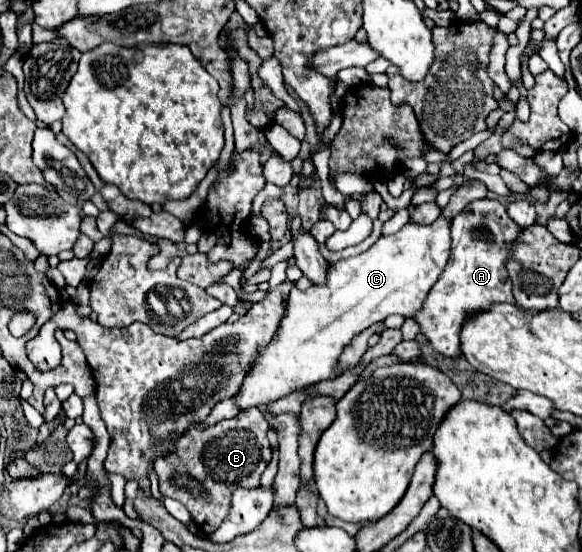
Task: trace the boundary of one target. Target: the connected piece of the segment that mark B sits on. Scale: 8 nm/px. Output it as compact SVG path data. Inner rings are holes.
M251 408L251 410L239 412L231 420L217 422L213 428L185 432L179 438L177 446L173 446L173 454L155 460L155 472L159 476L159 490L165 496L175 498L183 506L187 506L199 530L209 536L225 520L233 490L259 486L259 478L271 460L271 446L267 440L267 430L269 430L269 424L265 420L265 414L257 408ZM177 468L187 472L187 476L191 476L195 482L199 482L203 492L207 492L207 498L193 496L189 488L173 486L175 484L173 476Z

